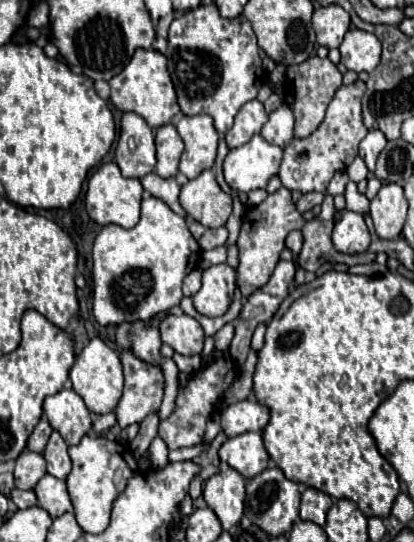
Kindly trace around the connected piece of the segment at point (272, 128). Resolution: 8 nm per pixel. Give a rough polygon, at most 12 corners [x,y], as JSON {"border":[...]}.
{"border":[[288,102],[268,114],[262,136],[280,148],[292,142]]}

